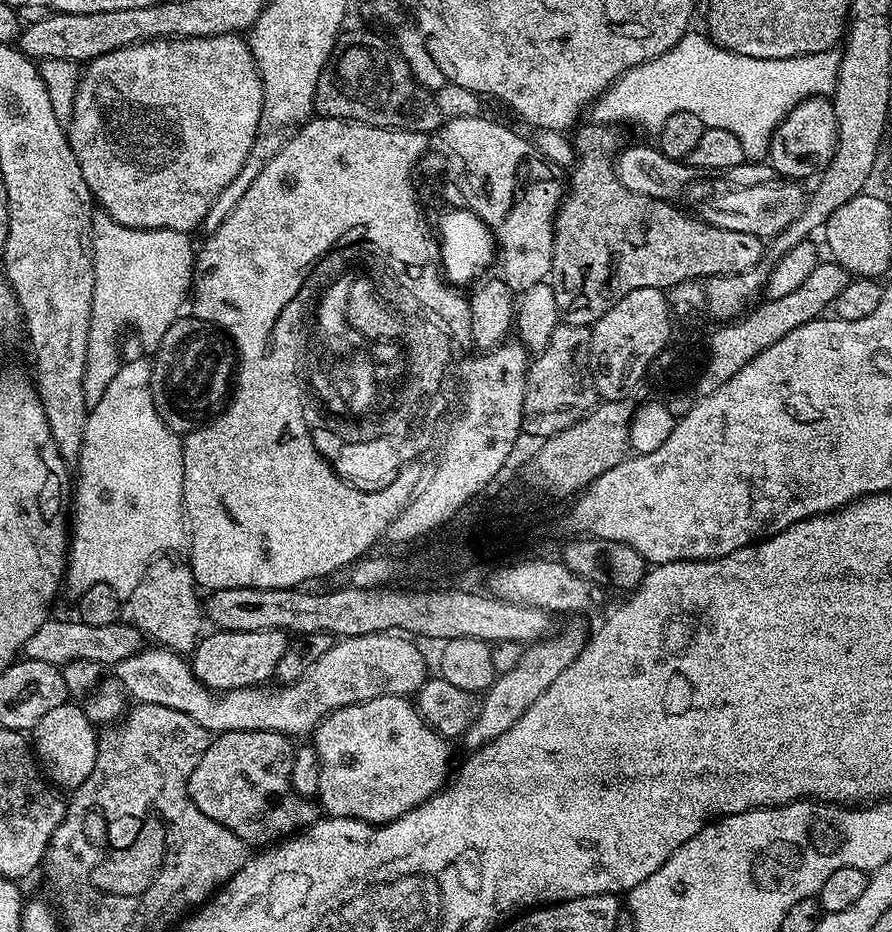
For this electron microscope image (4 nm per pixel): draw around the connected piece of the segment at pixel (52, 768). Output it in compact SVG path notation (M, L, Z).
M76 702L54 706L54 710L38 718L35 728L30 732L30 743L43 775L57 789L75 790L83 786L86 778L90 778L96 765L97 739L97 725L87 717L85 709Z

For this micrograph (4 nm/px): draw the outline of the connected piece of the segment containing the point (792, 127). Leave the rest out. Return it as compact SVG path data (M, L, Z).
M812 96L808 100L798 102L784 116L772 135L768 147L767 163L776 171L777 177L789 181L804 182L807 176L819 177L834 158L836 149L836 115L831 99L823 96Z

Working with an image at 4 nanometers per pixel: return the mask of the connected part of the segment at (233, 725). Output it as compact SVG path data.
M375 632L361 636L345 636L337 639L292 684L275 686L257 686L254 688L235 688L229 692L214 694L212 689L206 688L195 674L192 673L191 663L181 653L171 652L169 648L159 646L141 647L132 656L115 665L114 676L120 680L120 687L133 701L154 706L170 706L170 710L178 710L194 722L198 722L210 734L221 732L282 732L289 738L297 738L303 732L311 733L334 710L342 706L350 706L358 702L366 702L370 698L379 696L406 696L411 697L419 692L425 680L429 679L428 664L420 653L415 639L398 632Z

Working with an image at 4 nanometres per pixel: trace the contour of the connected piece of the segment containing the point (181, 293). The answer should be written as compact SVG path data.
M96 210L92 213L92 261L94 262L94 298L92 299L92 309L90 310L90 334L86 342L86 374L82 374L82 394L86 394L86 402L89 406L97 404L102 399L110 382L114 378L114 374L118 374L122 363L121 340L123 328L132 328L131 330L145 349L156 348L164 340L164 335L172 328L172 323L180 316L180 307L185 307L186 301L189 299L192 290L192 270L196 266L197 249L192 248L193 237L187 232L179 232L178 230L146 230L145 228L131 228L130 226L122 226L118 222L114 222L103 210Z

